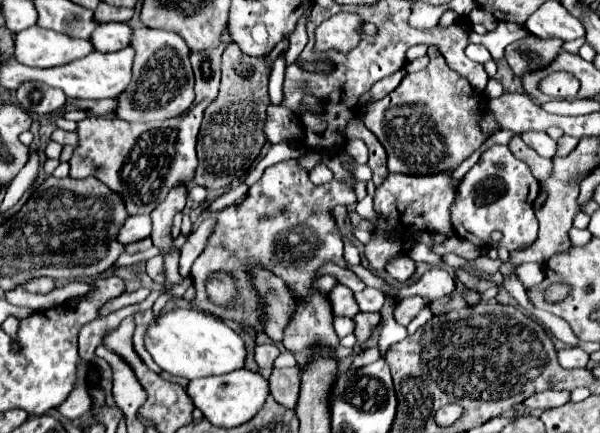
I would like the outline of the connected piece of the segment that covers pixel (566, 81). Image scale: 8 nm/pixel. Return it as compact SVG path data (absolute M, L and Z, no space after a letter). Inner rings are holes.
M555 72L553 76L548 76L539 84L539 89L549 94L549 96L573 96L579 91L579 81L568 72Z

